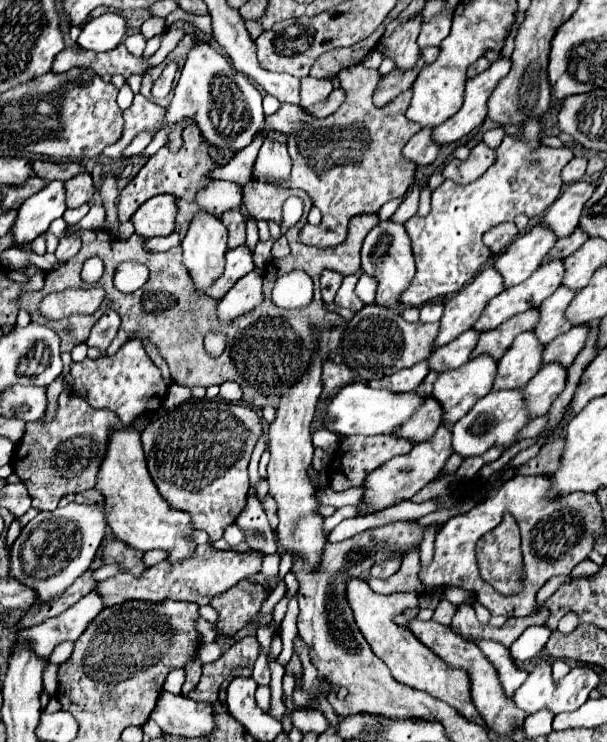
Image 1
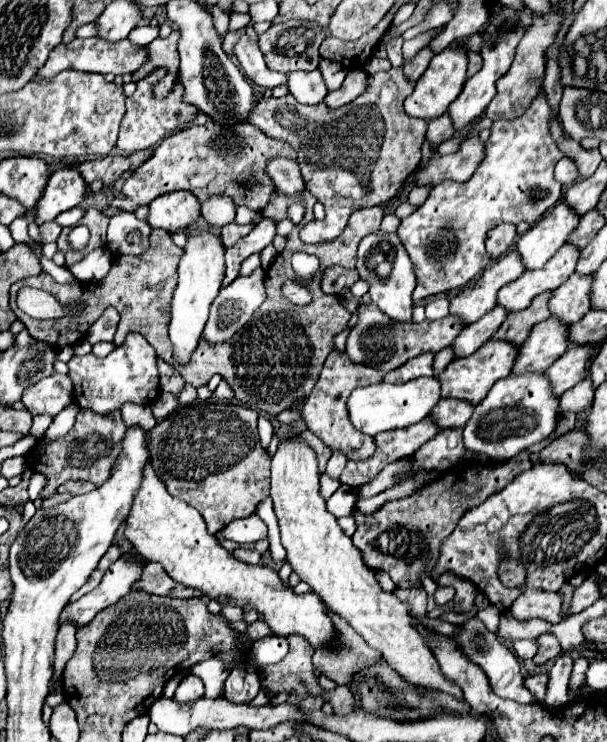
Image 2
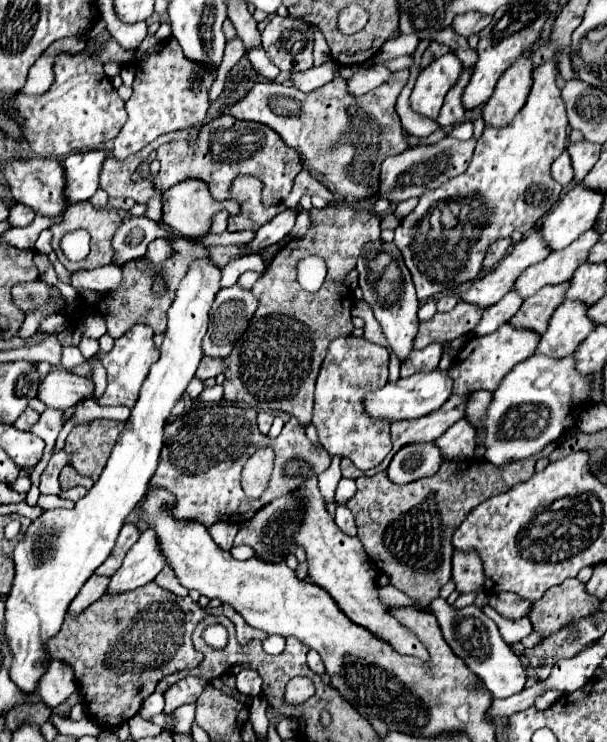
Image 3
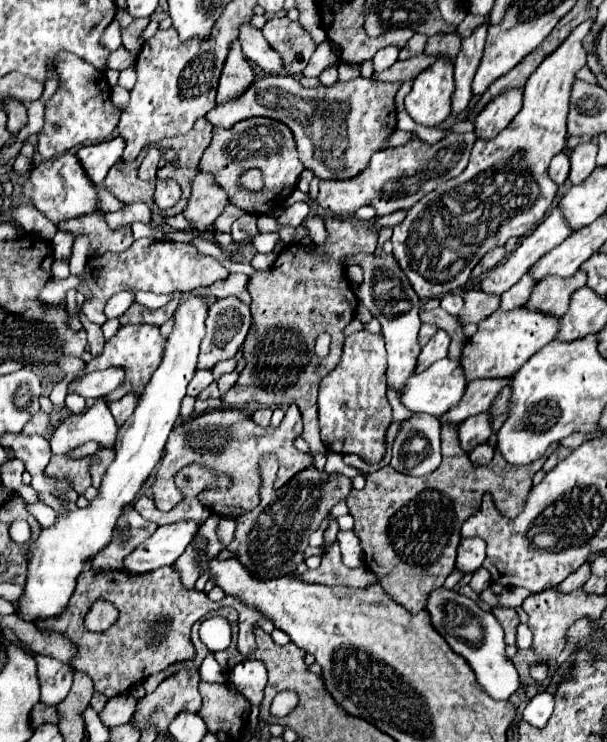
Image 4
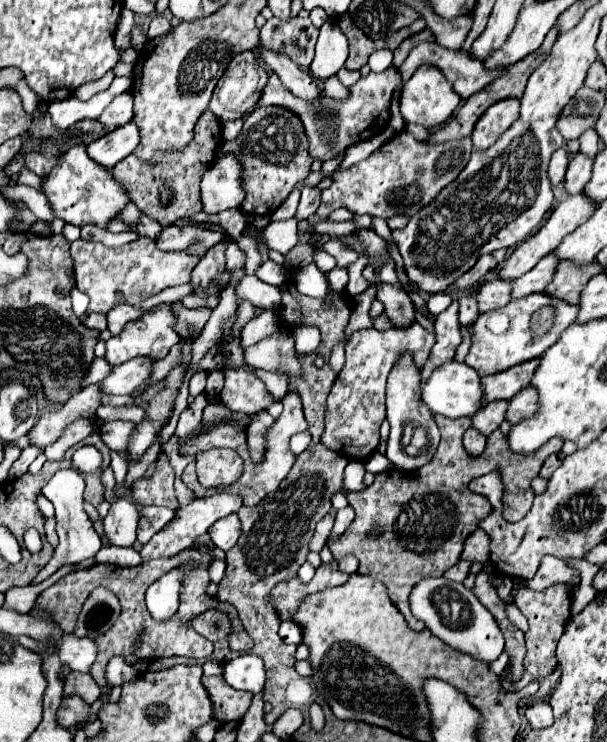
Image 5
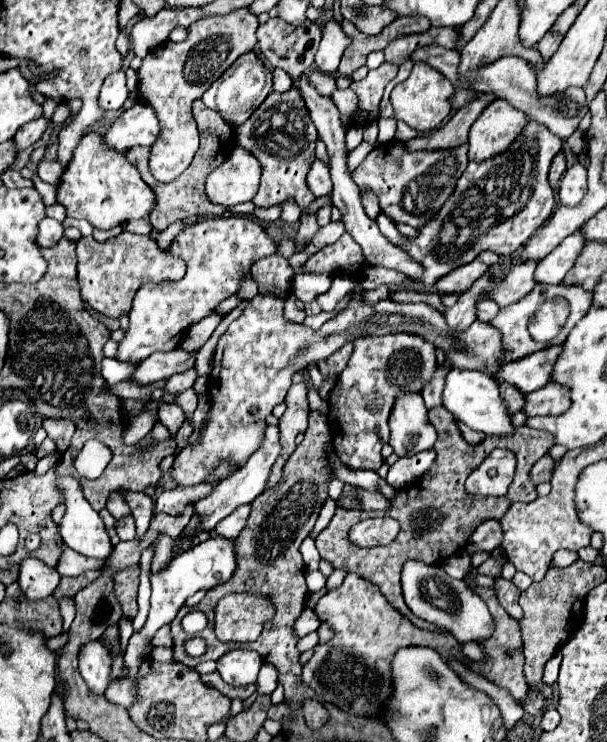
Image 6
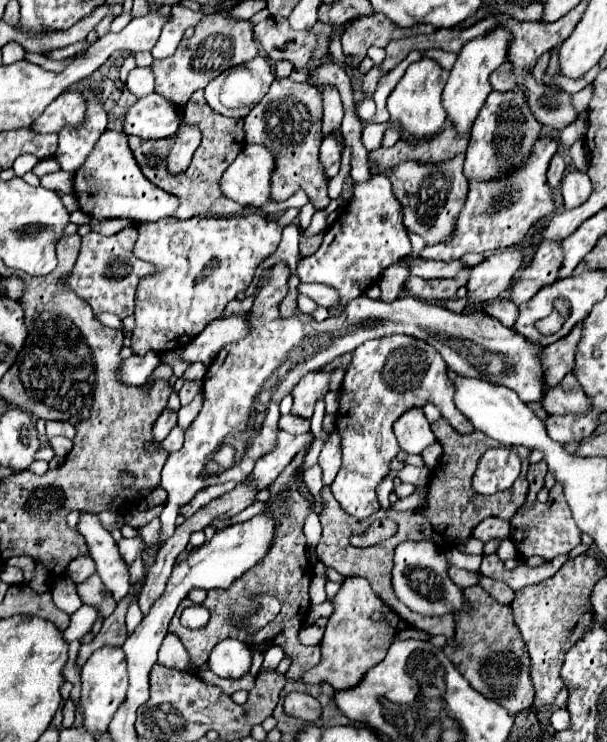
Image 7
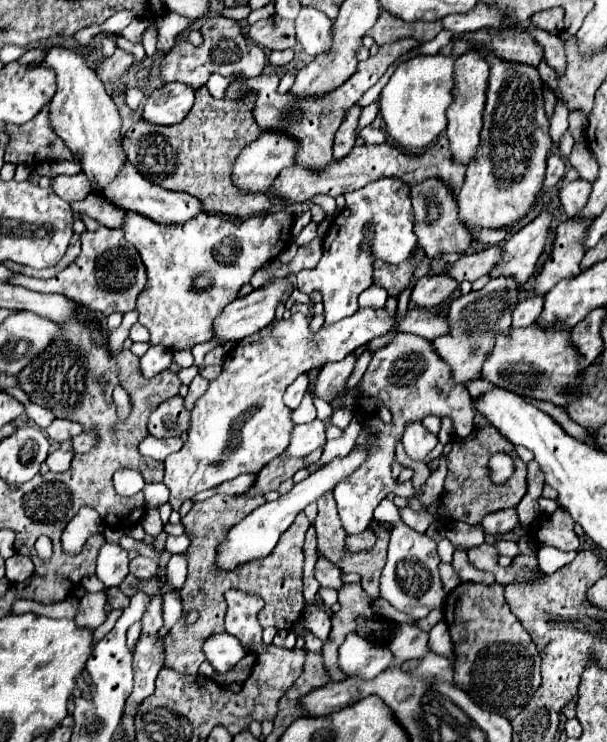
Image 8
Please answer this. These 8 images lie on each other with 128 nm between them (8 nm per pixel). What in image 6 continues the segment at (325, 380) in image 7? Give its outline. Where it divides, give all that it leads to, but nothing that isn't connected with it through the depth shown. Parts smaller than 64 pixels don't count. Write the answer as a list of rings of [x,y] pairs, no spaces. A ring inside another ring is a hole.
[[[304,382],[294,384],[288,394],[286,394],[286,412],[280,418],[280,436],[282,436],[282,448],[284,452],[280,454],[280,460],[276,460],[274,468],[272,468],[272,476],[268,480],[268,488],[272,488],[282,474],[282,466],[288,460],[288,456],[294,452],[296,448],[296,434],[304,432],[308,426],[308,388]]]

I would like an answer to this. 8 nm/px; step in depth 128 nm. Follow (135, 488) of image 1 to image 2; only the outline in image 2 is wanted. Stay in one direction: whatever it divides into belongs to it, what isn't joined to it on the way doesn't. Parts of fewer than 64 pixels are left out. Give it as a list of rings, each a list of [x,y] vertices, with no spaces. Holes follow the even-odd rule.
[[[148,466],[144,470],[144,484],[142,484],[140,492],[136,494],[136,500],[132,504],[132,512],[128,514],[126,524],[128,524],[126,538],[132,542],[134,550],[138,554],[142,554],[148,562],[160,562],[172,580],[176,580],[176,582],[180,582],[180,584],[184,584],[188,588],[200,590],[202,594],[206,594],[208,598],[212,598],[216,602],[220,598],[226,598],[226,602],[232,604],[232,606],[240,606],[240,608],[242,606],[254,606],[254,610],[264,618],[264,622],[268,624],[272,634],[278,634],[278,636],[300,634],[314,648],[320,648],[320,646],[328,648],[328,644],[330,644],[330,648],[338,646],[338,642],[334,642],[334,640],[338,640],[338,630],[332,626],[334,624],[332,616],[326,612],[326,606],[324,606],[320,596],[316,596],[314,592],[296,594],[290,586],[286,586],[280,580],[278,570],[274,570],[272,566],[266,566],[266,564],[252,566],[252,564],[236,560],[226,548],[220,546],[220,542],[214,536],[210,536],[206,532],[204,518],[200,516],[200,512],[196,508],[190,508],[180,498],[174,498],[174,496],[168,494],[168,490],[164,488],[162,480],[156,476],[152,466]]]

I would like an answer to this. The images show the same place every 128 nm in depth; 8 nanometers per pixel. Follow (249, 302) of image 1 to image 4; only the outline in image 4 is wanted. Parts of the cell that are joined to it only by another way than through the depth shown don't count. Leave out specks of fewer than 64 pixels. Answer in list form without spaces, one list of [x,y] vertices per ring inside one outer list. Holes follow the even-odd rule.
[[[236,296],[218,300],[208,308],[206,336],[200,346],[198,368],[212,370],[220,360],[234,358],[250,326],[250,308]]]

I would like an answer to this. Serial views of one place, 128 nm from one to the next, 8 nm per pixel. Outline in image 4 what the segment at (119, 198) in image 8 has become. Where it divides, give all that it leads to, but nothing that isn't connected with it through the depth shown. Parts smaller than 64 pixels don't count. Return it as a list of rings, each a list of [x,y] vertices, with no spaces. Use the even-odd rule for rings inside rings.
[[[64,152],[64,156],[56,156],[52,160],[40,162],[30,170],[30,176],[24,184],[24,196],[32,198],[34,206],[54,224],[60,224],[70,218],[78,218],[98,208],[98,186],[92,184],[86,170],[82,168],[78,156],[74,152]]]

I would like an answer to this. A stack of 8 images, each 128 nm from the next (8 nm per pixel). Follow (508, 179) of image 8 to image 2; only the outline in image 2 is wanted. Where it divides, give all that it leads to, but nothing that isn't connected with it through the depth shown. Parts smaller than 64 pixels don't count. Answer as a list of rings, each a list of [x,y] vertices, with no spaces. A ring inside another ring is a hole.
[[[552,8],[552,12],[544,18],[536,16],[536,20],[532,22],[532,28],[524,34],[524,38],[520,40],[518,48],[516,48],[516,58],[510,66],[510,70],[496,82],[496,96],[492,98],[492,102],[486,108],[486,116],[494,122],[500,118],[516,118],[520,114],[526,112],[530,100],[534,100],[534,96],[540,92],[542,88],[542,80],[544,80],[544,62],[546,62],[546,50],[552,46],[554,36],[560,28],[562,18],[558,16],[556,8]]]

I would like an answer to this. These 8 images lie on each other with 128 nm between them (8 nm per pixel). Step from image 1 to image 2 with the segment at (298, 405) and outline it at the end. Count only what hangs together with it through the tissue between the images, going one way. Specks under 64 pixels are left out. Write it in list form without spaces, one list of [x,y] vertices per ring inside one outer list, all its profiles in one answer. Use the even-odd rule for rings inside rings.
[[[282,438],[278,452],[272,458],[270,470],[270,498],[274,502],[274,512],[280,524],[282,546],[288,552],[286,560],[292,564],[300,580],[306,582],[330,610],[340,614],[340,618],[344,618],[368,646],[376,648],[408,682],[420,684],[424,688],[436,688],[460,696],[462,700],[460,688],[444,678],[432,651],[413,628],[408,606],[400,602],[392,592],[384,592],[380,588],[376,582],[376,570],[364,564],[362,552],[328,512],[326,502],[318,492],[320,472],[312,448],[300,440]]]

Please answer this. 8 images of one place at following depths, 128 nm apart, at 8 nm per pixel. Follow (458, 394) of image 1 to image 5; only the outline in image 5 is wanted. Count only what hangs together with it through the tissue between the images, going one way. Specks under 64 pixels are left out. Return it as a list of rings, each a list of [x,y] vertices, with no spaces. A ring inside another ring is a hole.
[[[544,292],[540,294],[530,294],[530,296],[524,296],[524,298],[518,298],[518,300],[512,300],[508,306],[502,308],[502,312],[510,318],[510,326],[506,332],[502,334],[494,334],[486,322],[490,318],[490,314],[482,314],[480,320],[472,326],[472,346],[470,346],[470,352],[466,356],[466,364],[472,366],[480,376],[488,376],[488,374],[496,374],[500,370],[506,370],[514,364],[522,364],[526,360],[532,360],[532,358],[538,358],[540,354],[544,354],[558,338],[560,334],[576,322],[576,316],[578,316],[578,304],[568,304],[564,300],[556,300]],[[542,306],[554,306],[556,308],[556,320],[554,320],[554,326],[548,334],[544,336],[534,336],[530,332],[530,316],[532,312],[536,312],[538,308]]]

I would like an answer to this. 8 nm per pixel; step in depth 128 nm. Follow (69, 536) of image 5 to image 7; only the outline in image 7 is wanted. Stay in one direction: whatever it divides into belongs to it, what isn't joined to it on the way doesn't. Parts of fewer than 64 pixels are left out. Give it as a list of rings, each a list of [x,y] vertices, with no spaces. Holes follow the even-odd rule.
[[[84,514],[80,518],[78,530],[86,538],[100,580],[112,592],[114,600],[120,602],[130,588],[130,572],[128,572],[128,564],[120,556],[118,544],[110,536],[110,532],[102,528],[96,514]]]

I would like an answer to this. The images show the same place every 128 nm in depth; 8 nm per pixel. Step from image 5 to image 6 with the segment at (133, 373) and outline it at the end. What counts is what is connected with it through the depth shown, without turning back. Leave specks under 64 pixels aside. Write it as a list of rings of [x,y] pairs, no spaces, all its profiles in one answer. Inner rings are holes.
[[[176,348],[170,352],[156,352],[156,356],[148,356],[138,364],[132,380],[140,384],[150,384],[162,378],[170,378],[176,372],[186,372],[194,366],[198,352],[188,352],[184,348]]]

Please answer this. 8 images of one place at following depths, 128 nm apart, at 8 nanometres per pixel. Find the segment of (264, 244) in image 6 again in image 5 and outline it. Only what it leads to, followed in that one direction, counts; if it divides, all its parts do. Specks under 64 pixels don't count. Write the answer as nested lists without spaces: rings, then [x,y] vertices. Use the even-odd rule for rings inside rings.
[[[226,236],[224,240],[220,240],[218,244],[214,244],[202,258],[200,262],[194,266],[192,270],[192,278],[190,278],[190,284],[194,286],[194,296],[200,296],[200,298],[218,298],[220,292],[222,292],[222,286],[216,282],[216,278],[226,272],[226,248],[230,244],[234,244],[236,240]],[[174,302],[174,304],[158,304],[154,306],[152,310],[144,312],[140,318],[128,322],[124,326],[124,330],[118,334],[118,336],[112,336],[108,342],[106,342],[106,360],[116,366],[116,364],[124,364],[136,356],[150,356],[154,360],[160,360],[168,354],[168,350],[178,342],[178,334],[174,330],[174,324],[176,324],[176,314],[174,314],[174,306],[180,304],[180,302]]]

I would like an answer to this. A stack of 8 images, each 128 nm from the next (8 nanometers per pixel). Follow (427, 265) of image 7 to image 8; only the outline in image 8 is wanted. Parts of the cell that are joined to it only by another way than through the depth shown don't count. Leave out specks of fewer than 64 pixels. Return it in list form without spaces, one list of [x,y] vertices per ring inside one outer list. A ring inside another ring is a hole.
[[[488,246],[480,252],[472,252],[472,254],[464,254],[458,262],[448,266],[448,276],[452,276],[454,280],[462,282],[462,280],[470,280],[474,282],[480,276],[488,276],[492,272],[492,268],[504,258],[504,248],[502,246]]]

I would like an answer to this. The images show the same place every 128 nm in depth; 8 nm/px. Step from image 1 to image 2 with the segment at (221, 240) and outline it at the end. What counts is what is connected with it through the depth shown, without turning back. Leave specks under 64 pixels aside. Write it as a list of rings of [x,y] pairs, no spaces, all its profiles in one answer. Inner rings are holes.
[[[198,232],[188,238],[184,246],[184,256],[178,266],[178,286],[172,298],[172,320],[168,328],[168,336],[174,348],[172,368],[186,366],[198,348],[200,336],[204,332],[204,324],[208,320],[208,310],[212,300],[218,296],[224,280],[224,246],[210,232]]]

